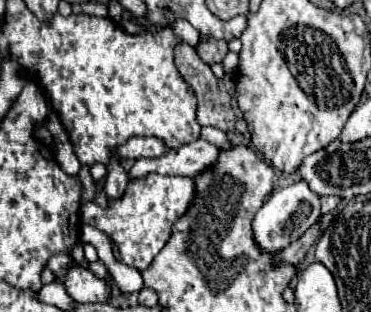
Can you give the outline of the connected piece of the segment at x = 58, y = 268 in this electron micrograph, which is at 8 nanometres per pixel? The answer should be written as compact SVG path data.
M57 253L55 257L51 257L49 259L49 263L47 263L47 267L57 275L57 279L63 279L65 277L65 265L69 263L69 255L67 253Z

